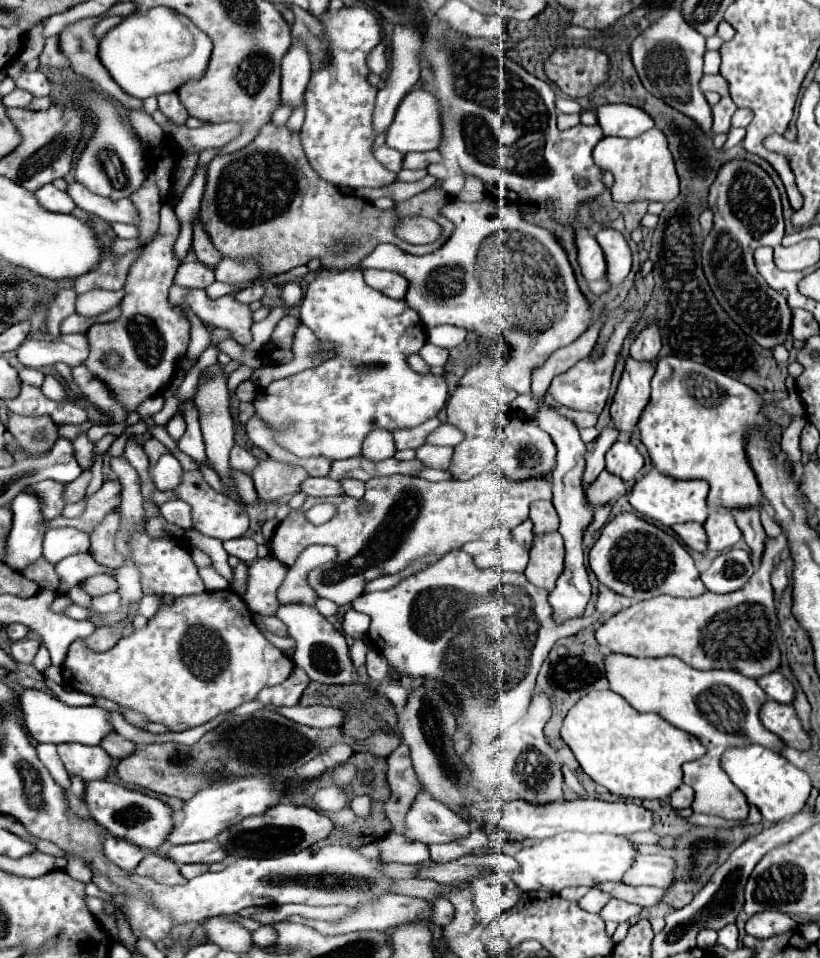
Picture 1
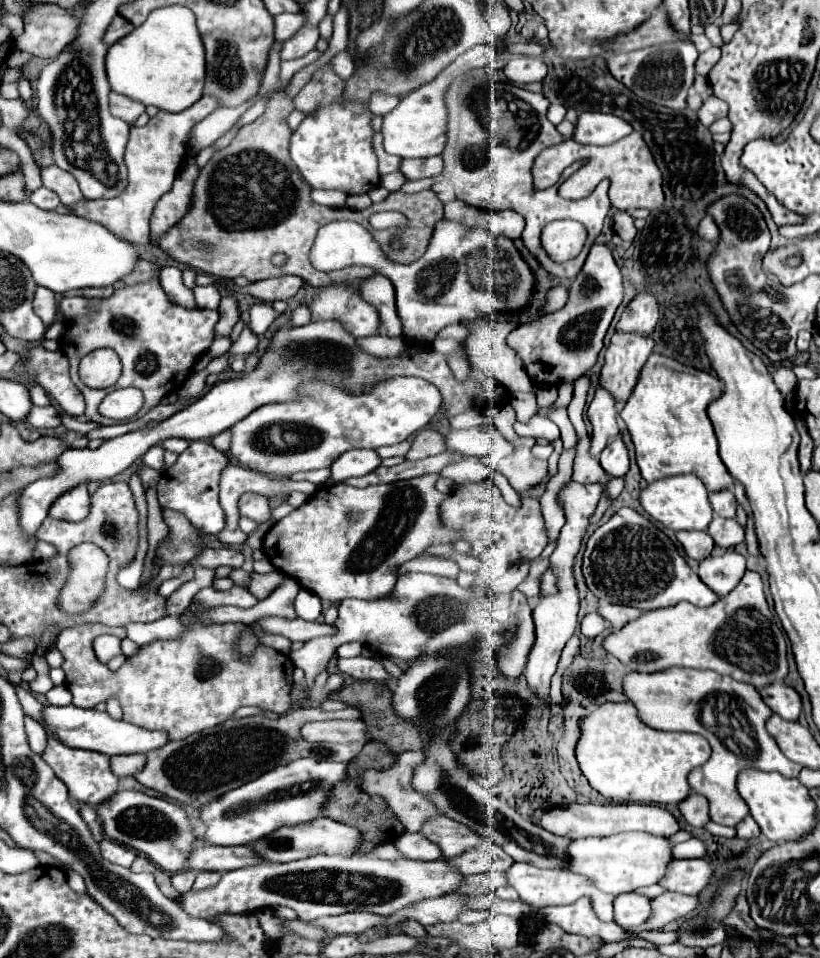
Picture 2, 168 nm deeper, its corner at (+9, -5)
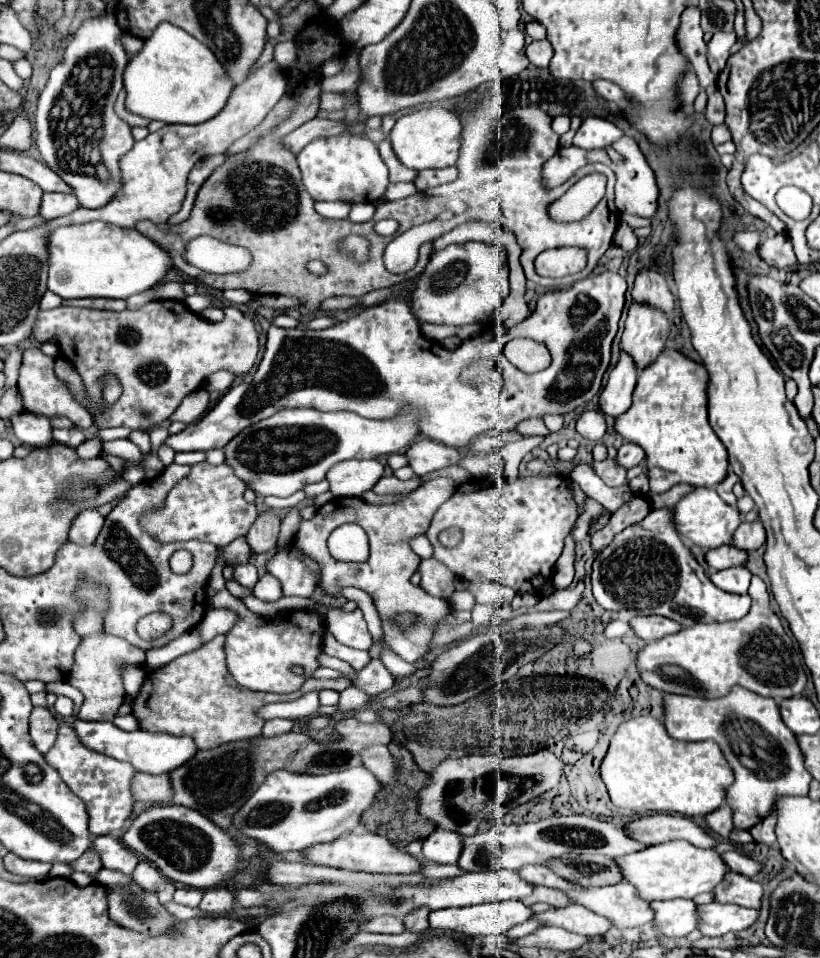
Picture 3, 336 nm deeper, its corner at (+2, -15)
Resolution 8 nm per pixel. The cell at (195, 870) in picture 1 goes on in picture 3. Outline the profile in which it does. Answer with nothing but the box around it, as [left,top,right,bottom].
[174,888,202,906]

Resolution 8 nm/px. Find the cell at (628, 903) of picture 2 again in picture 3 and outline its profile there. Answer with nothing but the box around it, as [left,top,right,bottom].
[650,900,698,938]

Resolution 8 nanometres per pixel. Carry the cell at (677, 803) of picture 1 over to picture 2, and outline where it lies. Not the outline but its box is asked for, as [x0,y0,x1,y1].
[679,792,711,828]

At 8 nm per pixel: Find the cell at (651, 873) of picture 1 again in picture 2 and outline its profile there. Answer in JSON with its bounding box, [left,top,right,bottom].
[661,860,715,894]

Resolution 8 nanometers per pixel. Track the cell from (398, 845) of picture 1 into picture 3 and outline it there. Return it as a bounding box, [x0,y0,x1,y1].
[422,832,462,864]

